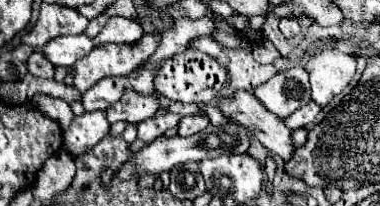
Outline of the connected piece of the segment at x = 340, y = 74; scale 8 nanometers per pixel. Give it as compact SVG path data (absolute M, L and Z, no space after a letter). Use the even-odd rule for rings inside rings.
M324 49L316 53L304 69L310 75L312 99L318 105L326 105L336 97L354 77L356 57L346 55L338 49Z

